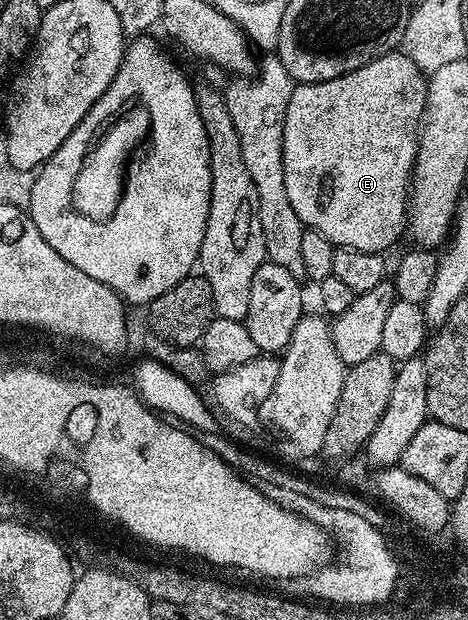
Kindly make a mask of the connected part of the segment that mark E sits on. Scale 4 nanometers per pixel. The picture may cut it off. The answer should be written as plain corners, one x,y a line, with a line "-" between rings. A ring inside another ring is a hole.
400,50
389,54
347,73
322,83
299,83
287,101
287,113
283,121
283,181
287,184
287,198
291,201
299,221
310,231
323,233
334,248
359,249
363,253
385,253
407,227
407,204
409,202
409,181
413,178
413,162
417,156
417,133
425,117
425,98
429,92
427,75

